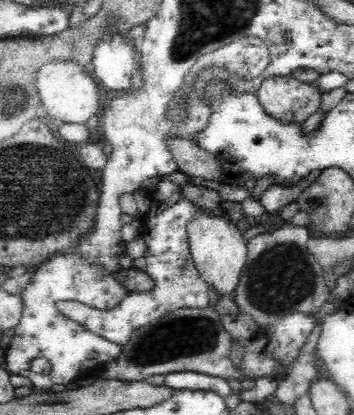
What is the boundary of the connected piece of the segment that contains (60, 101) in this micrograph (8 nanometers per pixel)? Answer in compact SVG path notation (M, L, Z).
M57 60L43 64L37 72L36 89L41 97L41 112L63 124L87 124L92 116L100 113L100 88L89 67L76 61Z

